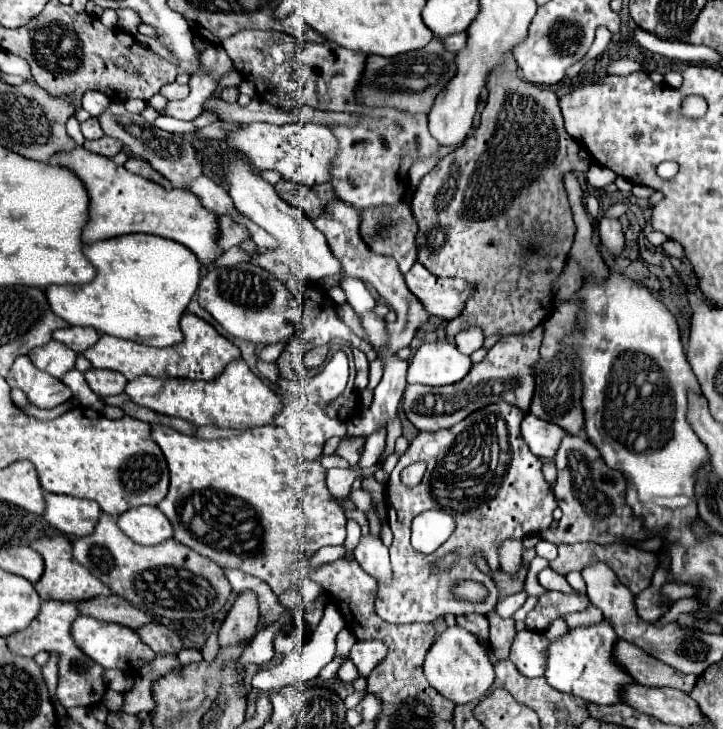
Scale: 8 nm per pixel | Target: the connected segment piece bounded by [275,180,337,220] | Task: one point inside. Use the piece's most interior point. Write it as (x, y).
(311, 200)

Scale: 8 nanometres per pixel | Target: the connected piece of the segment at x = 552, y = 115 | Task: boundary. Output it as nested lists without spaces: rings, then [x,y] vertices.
[[[507,54],[505,58],[505,66],[501,70],[495,70],[491,74],[491,78],[487,80],[487,90],[489,90],[489,100],[485,110],[481,112],[481,122],[479,126],[473,130],[473,134],[465,140],[465,144],[461,148],[457,148],[455,152],[447,154],[429,174],[425,174],[411,198],[411,210],[417,218],[419,224],[419,232],[417,232],[417,246],[419,246],[419,262],[433,274],[437,276],[457,276],[457,278],[465,278],[469,282],[473,282],[477,286],[477,294],[473,298],[469,298],[465,314],[459,316],[457,320],[447,322],[447,334],[455,336],[459,330],[467,328],[467,326],[479,326],[483,328],[485,336],[493,336],[493,334],[521,334],[521,332],[531,332],[535,326],[539,326],[541,322],[545,322],[551,312],[553,312],[553,282],[555,278],[563,272],[563,266],[567,262],[567,254],[571,250],[573,238],[575,238],[575,224],[573,224],[573,216],[571,216],[571,208],[567,202],[567,192],[563,186],[563,174],[565,172],[585,172],[589,168],[587,162],[583,162],[577,152],[579,152],[579,142],[575,142],[563,126],[563,116],[559,110],[559,96],[557,92],[549,90],[549,88],[539,88],[527,80],[521,80],[517,76],[517,62],[511,54]]]

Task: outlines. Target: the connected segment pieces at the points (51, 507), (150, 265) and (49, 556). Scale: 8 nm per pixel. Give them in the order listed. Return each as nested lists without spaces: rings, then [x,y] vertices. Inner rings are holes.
[[[45,494],[47,510],[45,520],[61,530],[67,536],[83,538],[93,534],[93,526],[97,526],[101,508],[97,502],[81,500],[81,498],[61,498],[61,494]]]
[[[125,234],[117,238],[109,238],[105,242],[95,242],[85,246],[85,256],[97,268],[97,276],[93,282],[85,286],[49,286],[45,290],[53,312],[69,322],[71,326],[91,326],[97,332],[141,342],[145,346],[165,348],[183,342],[179,320],[187,310],[191,296],[199,284],[199,262],[193,258],[193,252],[179,246],[173,240],[161,236],[147,234]]]
[[[57,536],[57,538],[39,538],[37,542],[33,542],[31,548],[37,550],[45,560],[45,574],[35,584],[35,590],[39,592],[41,600],[85,602],[85,600],[91,600],[91,598],[97,598],[97,596],[111,596],[113,594],[99,578],[95,578],[85,566],[81,566],[73,558],[73,548],[71,548],[67,538],[61,538],[61,536]]]

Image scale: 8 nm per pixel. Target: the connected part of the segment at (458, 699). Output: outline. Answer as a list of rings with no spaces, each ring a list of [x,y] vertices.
[[[461,626],[447,628],[427,652],[425,676],[439,694],[453,700],[455,704],[467,704],[471,700],[479,700],[487,694],[487,690],[493,684],[493,664],[489,658],[491,652],[493,652],[491,640],[477,638],[475,634],[471,634]]]

